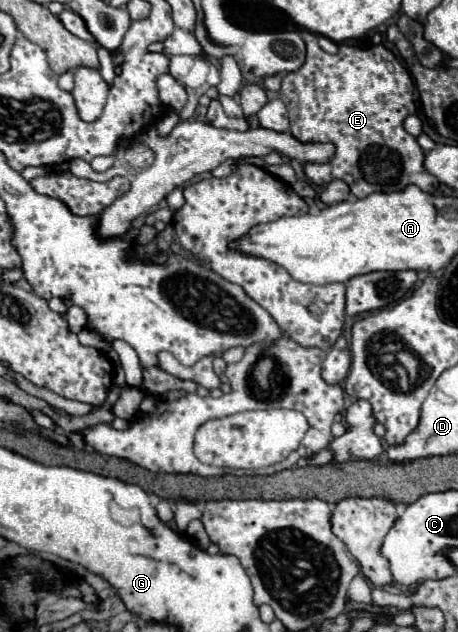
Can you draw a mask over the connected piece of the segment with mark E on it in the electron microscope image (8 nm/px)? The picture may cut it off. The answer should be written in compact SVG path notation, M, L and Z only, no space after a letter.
M303 30L301 36L307 44L307 60L299 72L285 74L281 84L281 102L287 106L291 122L289 134L299 142L331 142L335 146L335 156L329 162L304 164L307 180L317 186L335 179L344 180L357 198L365 198L373 192L399 192L409 184L419 186L427 194L437 194L439 180L423 168L425 152L417 144L417 138L403 128L403 120L415 114L413 80L406 66L381 44L367 50L341 44L337 54L327 54L319 48L315 34Z

